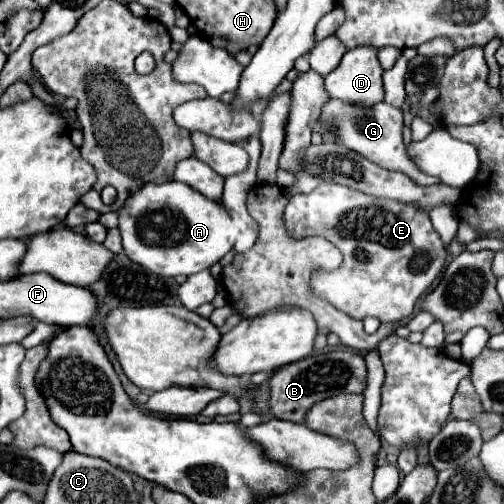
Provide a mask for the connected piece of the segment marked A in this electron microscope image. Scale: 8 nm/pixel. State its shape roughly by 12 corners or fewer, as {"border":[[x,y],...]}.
{"border":[[184,182],[144,184],[118,208],[124,254],[190,276],[238,228]]}

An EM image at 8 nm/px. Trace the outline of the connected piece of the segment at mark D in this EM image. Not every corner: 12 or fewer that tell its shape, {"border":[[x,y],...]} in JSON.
{"border":[[356,46],[326,76],[330,98],[382,102],[382,66],[374,46]]}

